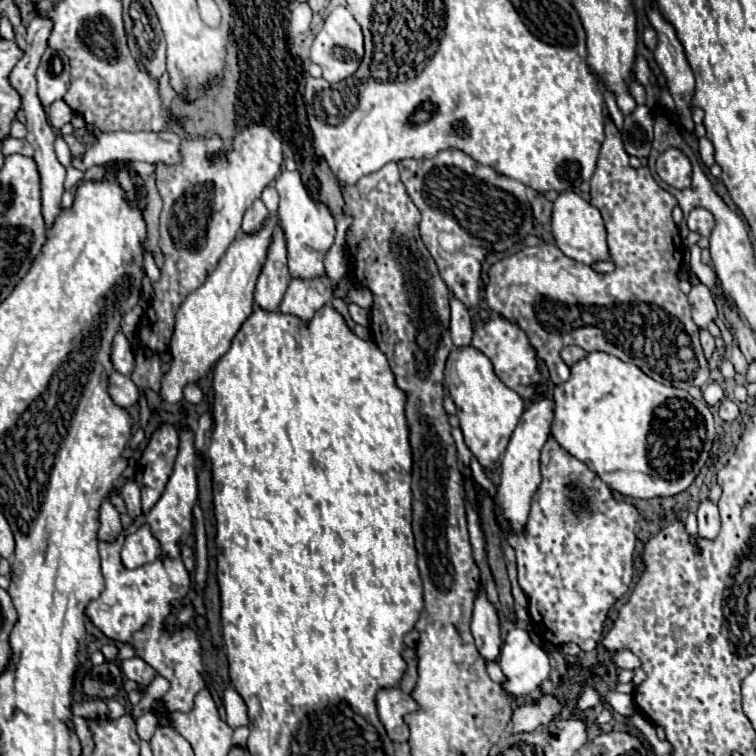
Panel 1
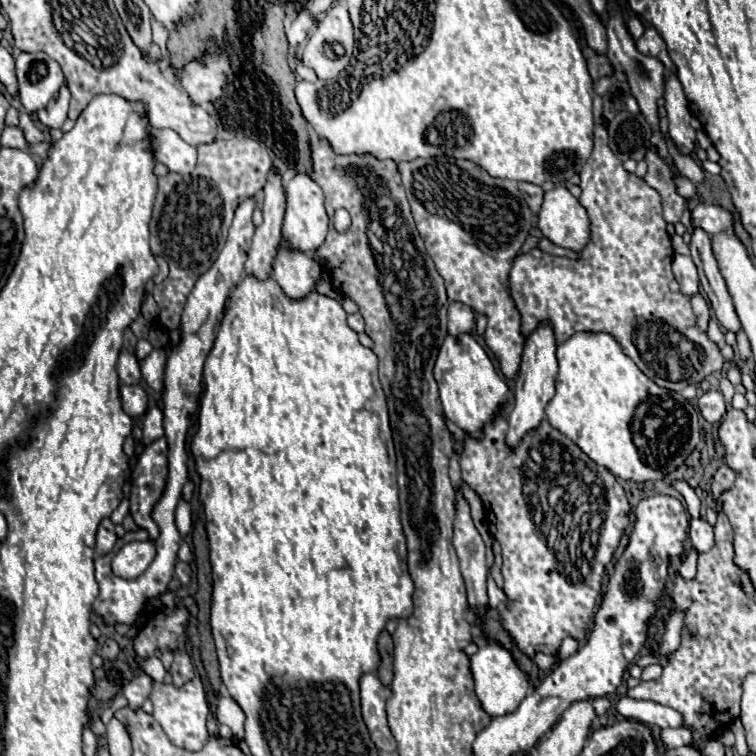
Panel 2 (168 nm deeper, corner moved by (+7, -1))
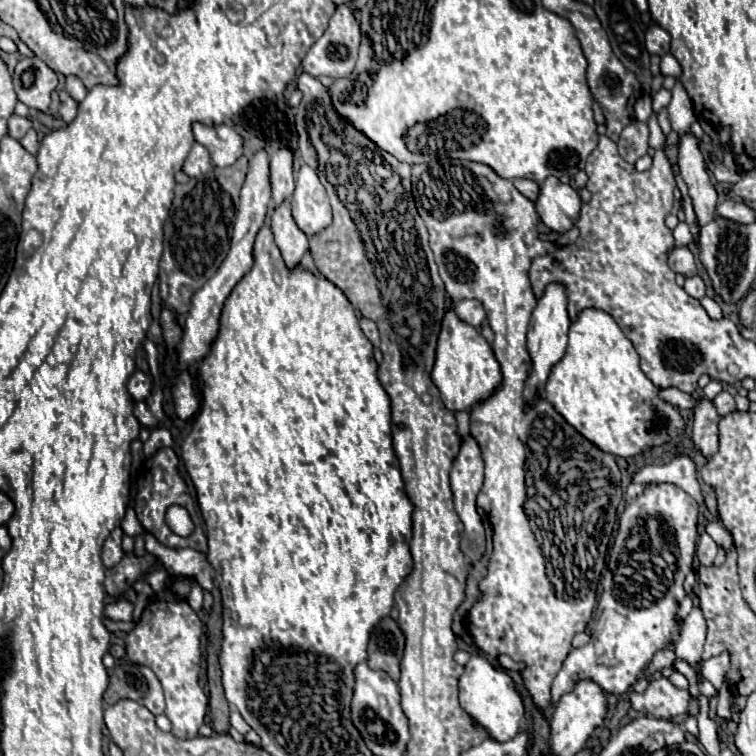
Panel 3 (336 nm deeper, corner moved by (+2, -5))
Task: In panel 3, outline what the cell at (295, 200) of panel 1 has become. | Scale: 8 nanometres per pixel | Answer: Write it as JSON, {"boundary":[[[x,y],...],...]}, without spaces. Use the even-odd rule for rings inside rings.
{"boundary":[[[302,164],[296,176],[296,190],[292,194],[292,216],[306,236],[324,230],[332,222],[332,210],[326,190],[308,164]]]}

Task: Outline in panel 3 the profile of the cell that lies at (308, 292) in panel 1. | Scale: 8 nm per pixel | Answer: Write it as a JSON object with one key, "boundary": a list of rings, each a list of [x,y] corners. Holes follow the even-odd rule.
{"boundary":[[[284,200],[284,204],[276,206],[272,210],[270,228],[276,238],[276,246],[280,248],[286,266],[294,266],[302,260],[304,252],[308,250],[308,236],[296,226],[292,214],[290,214],[290,200]]]}

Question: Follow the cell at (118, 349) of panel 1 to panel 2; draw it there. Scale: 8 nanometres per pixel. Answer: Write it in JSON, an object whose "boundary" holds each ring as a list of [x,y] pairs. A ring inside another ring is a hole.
{"boundary":[[[121,350],[117,360],[117,374],[119,374],[119,380],[125,384],[137,384],[141,380],[141,368],[137,364],[137,358],[131,352]]]}

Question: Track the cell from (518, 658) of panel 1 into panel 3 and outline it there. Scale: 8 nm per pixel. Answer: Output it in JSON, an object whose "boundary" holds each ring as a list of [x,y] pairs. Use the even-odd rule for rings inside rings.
{"boundary":[[[472,654],[470,662],[464,668],[464,674],[458,680],[458,690],[460,690],[460,706],[464,708],[464,712],[472,716],[472,720],[478,726],[482,726],[488,732],[490,738],[506,742],[520,732],[524,720],[524,704],[514,688],[512,678],[502,668],[498,668],[496,664],[488,662],[478,654]]]}

